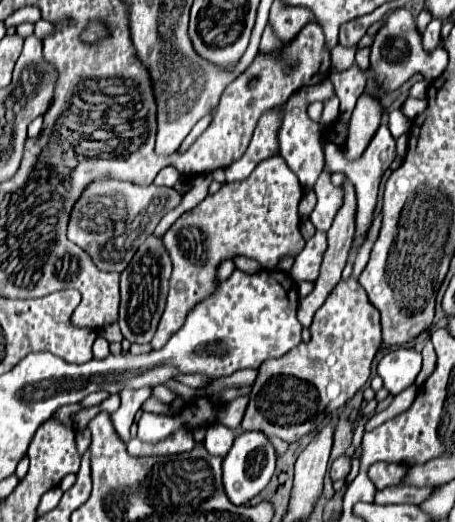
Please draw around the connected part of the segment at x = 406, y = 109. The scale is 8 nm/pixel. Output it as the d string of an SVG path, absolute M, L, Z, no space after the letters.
M407 98L403 104L402 110L407 117L414 119L421 114L427 107L427 99Z

